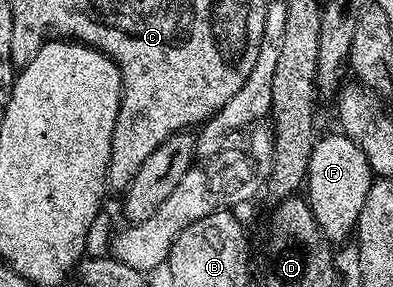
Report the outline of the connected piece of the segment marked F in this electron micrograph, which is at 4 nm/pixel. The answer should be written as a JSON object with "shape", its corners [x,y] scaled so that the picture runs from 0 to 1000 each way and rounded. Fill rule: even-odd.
{"shape":[[[847,456],[837,477],[817,474],[802,495],[784,582],[779,697],[837,847],[875,847],[898,822],[911,749],[921,749],[921,707],[931,707],[931,679],[941,679],[949,627],[952,606],[921,512],[873,463]]]}

